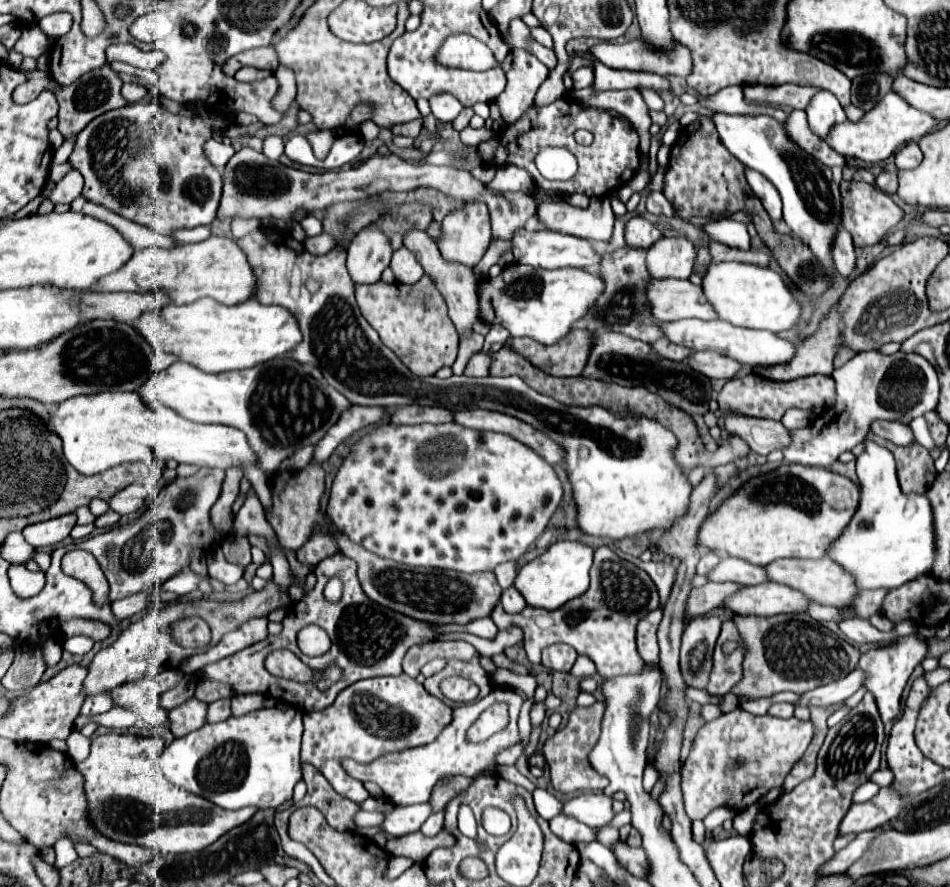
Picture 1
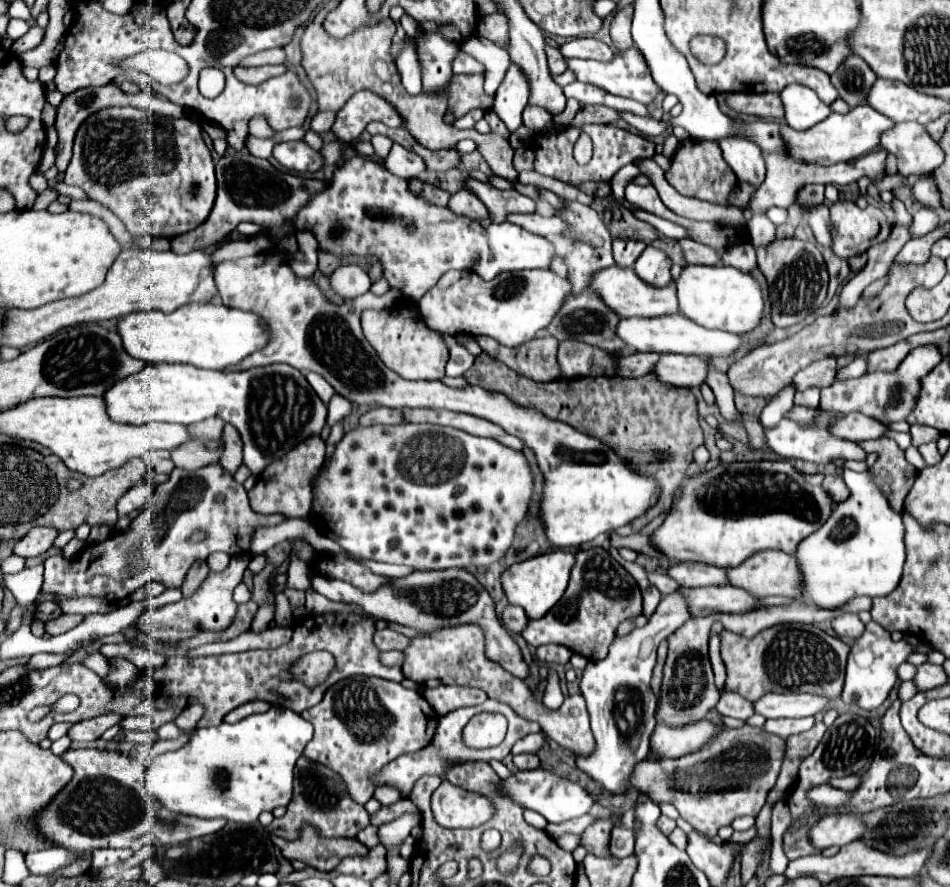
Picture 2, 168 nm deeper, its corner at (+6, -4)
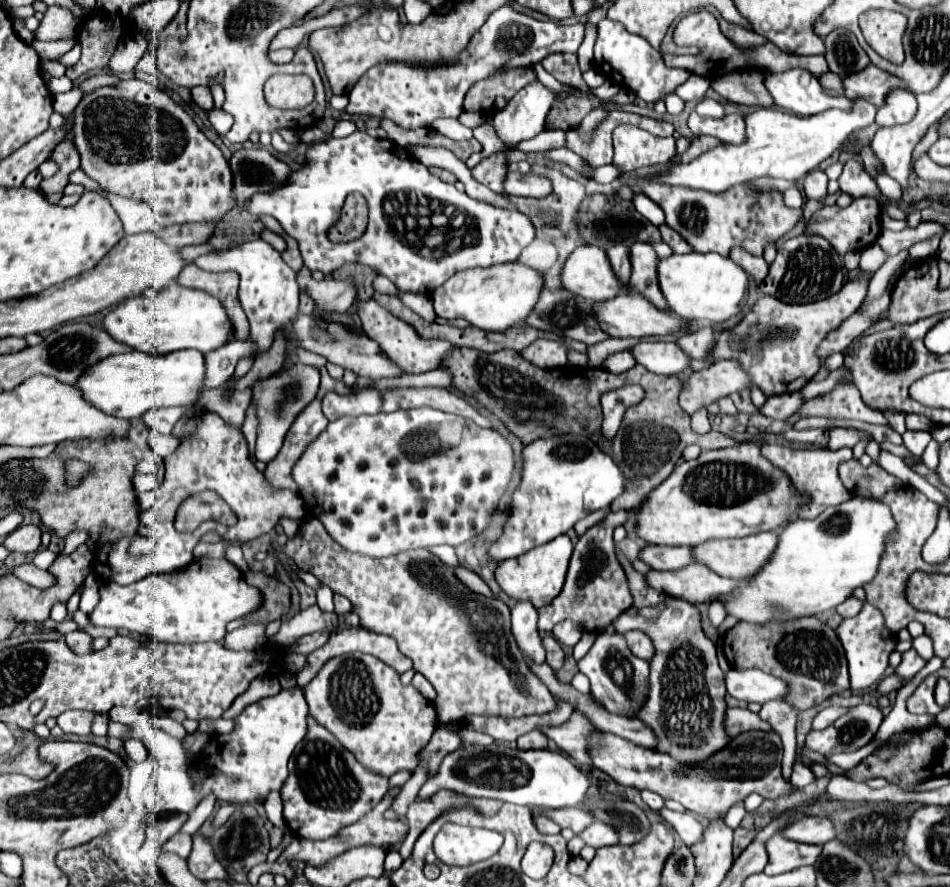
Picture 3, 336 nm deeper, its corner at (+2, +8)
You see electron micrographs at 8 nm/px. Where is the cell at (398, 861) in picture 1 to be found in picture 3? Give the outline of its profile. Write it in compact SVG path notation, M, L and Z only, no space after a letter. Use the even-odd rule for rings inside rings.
M309 717L309 733L295 747L289 763L289 777L283 785L283 817L293 835L305 839L329 839L339 829L355 823L371 811L387 793L387 777L373 775L361 767L339 741Z

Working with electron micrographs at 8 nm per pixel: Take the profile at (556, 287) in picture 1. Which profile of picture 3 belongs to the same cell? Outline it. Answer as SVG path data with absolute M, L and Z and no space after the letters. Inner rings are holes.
M515 261L487 269L457 271L435 293L431 293L431 301L441 319L461 317L473 327L485 331L507 331L513 325L525 323L531 309L535 309L535 301L539 301L539 291L543 291L543 273Z

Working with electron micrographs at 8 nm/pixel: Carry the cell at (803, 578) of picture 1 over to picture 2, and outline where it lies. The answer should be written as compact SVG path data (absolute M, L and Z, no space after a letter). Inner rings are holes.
M779 549L773 551L759 551L755 555L751 555L749 559L745 559L741 565L737 567L727 567L727 581L735 587L741 587L745 591L749 591L755 597L767 597L767 595L783 595L783 597L799 597L799 567L795 563L793 555L785 555Z

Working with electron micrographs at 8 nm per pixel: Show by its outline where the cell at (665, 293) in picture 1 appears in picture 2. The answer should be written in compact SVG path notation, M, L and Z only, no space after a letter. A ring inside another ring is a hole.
M617 265L605 267L591 275L589 281L591 291L607 305L611 311L615 311L619 317L659 317L659 315L671 315L677 313L677 299L675 299L675 287L667 285L663 289L651 287L643 283L631 267L621 269Z

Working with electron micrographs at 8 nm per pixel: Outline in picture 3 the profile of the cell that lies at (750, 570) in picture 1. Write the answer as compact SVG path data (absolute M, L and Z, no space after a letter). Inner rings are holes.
M649 545L641 551L639 559L649 563L653 569L673 571L679 567L687 567L695 561L693 547L663 547L663 545Z

